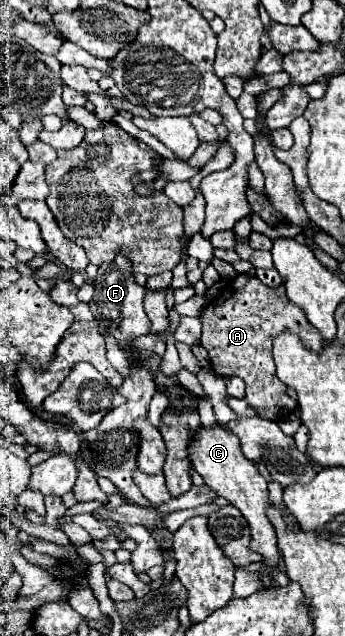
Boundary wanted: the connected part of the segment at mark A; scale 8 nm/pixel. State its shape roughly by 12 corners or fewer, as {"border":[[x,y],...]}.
{"border":[[239,274],[199,316],[201,346],[243,400],[279,420],[297,406],[275,374],[273,338],[321,334],[259,278]]}

